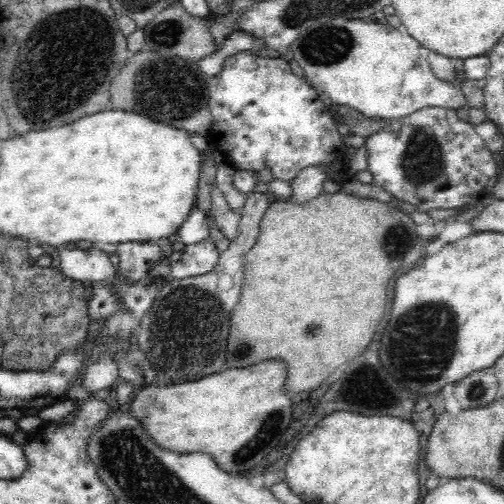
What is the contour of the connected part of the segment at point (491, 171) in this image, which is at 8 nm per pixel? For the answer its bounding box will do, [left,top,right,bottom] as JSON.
[363,107,497,212]

